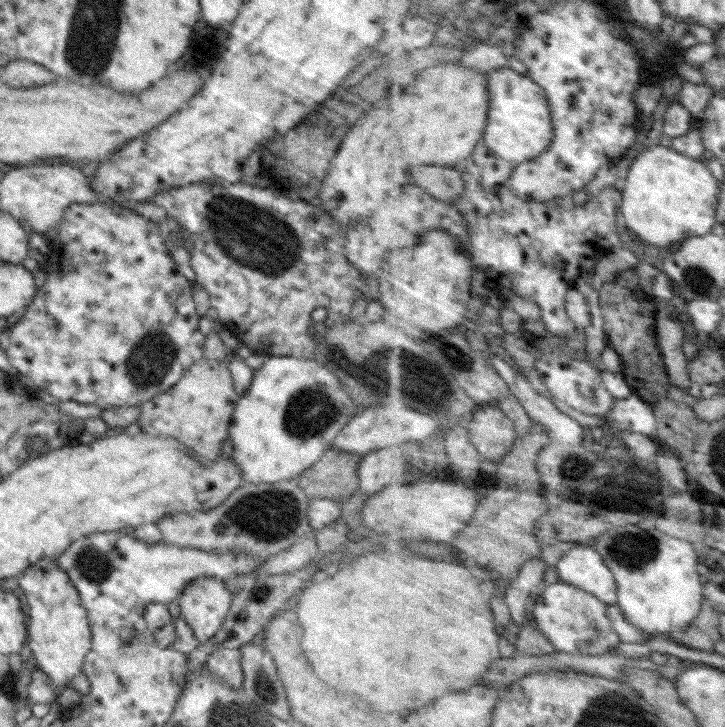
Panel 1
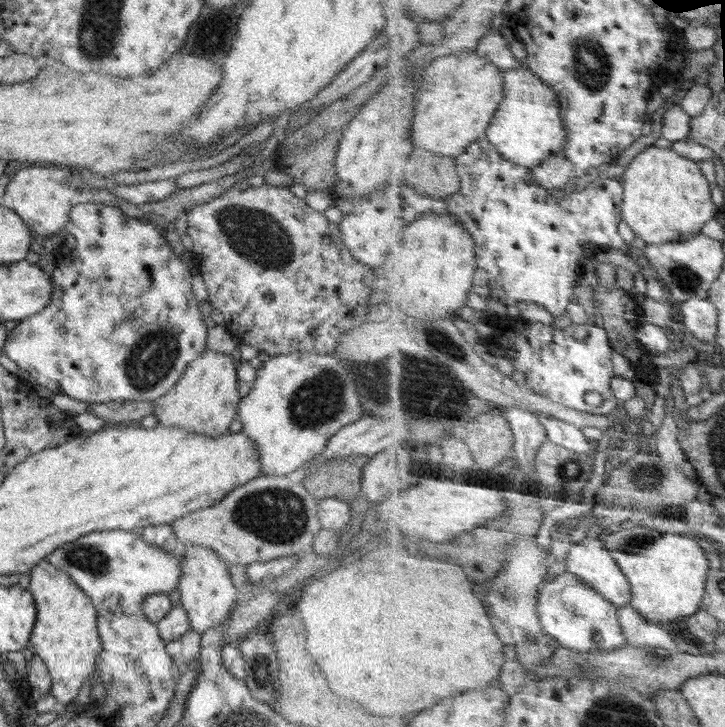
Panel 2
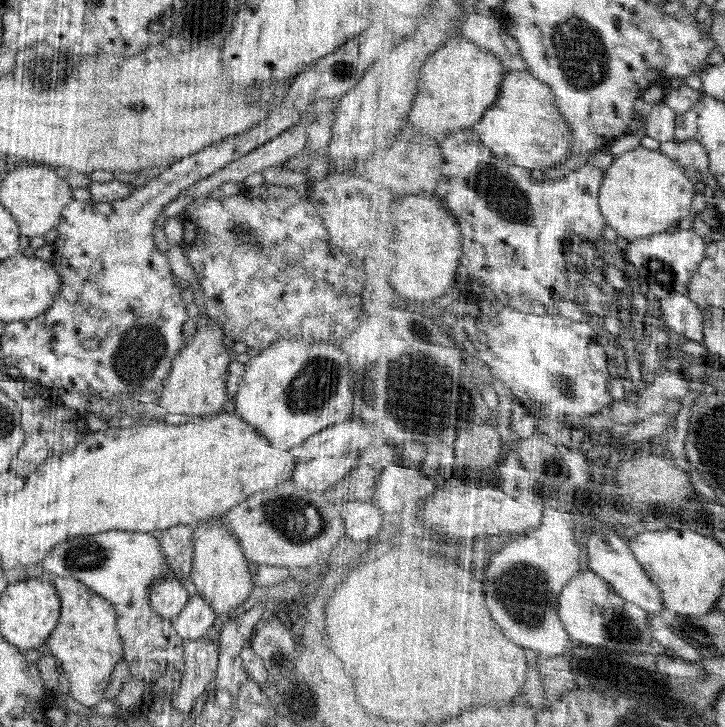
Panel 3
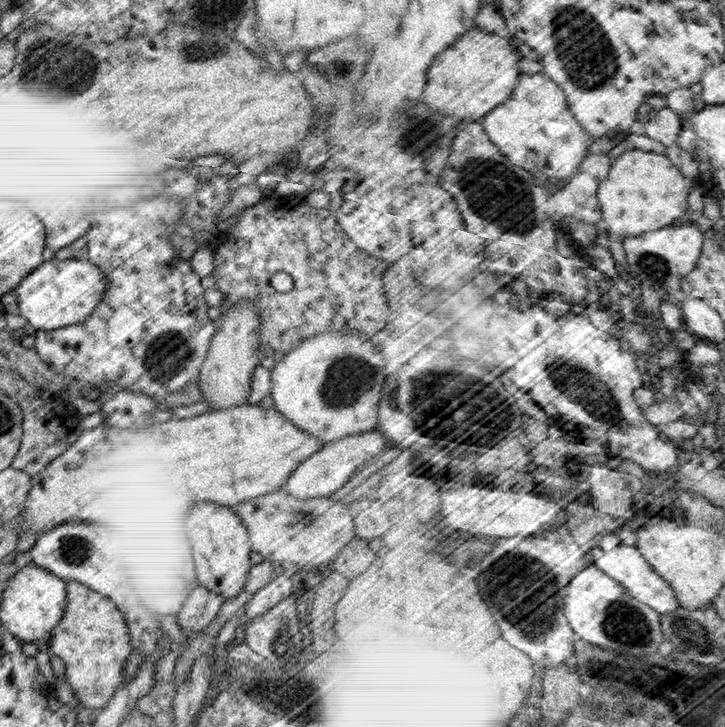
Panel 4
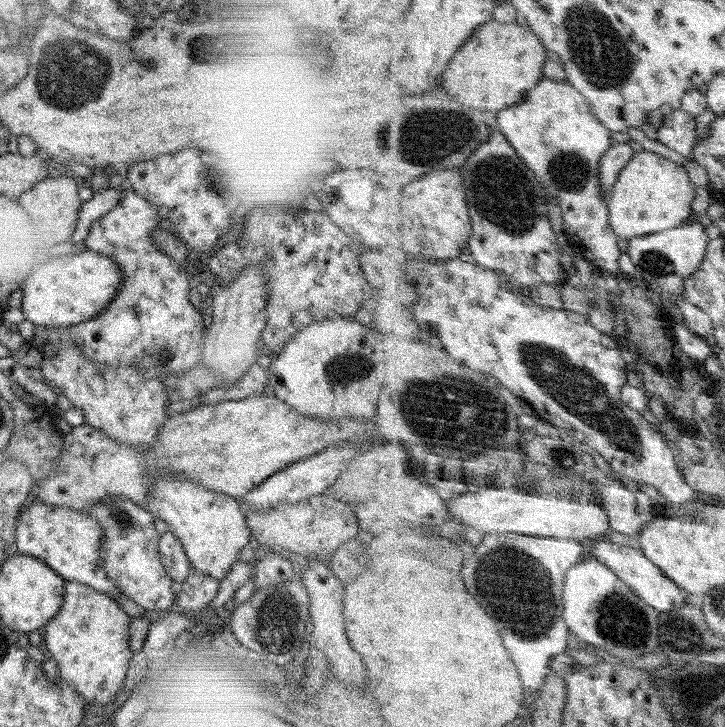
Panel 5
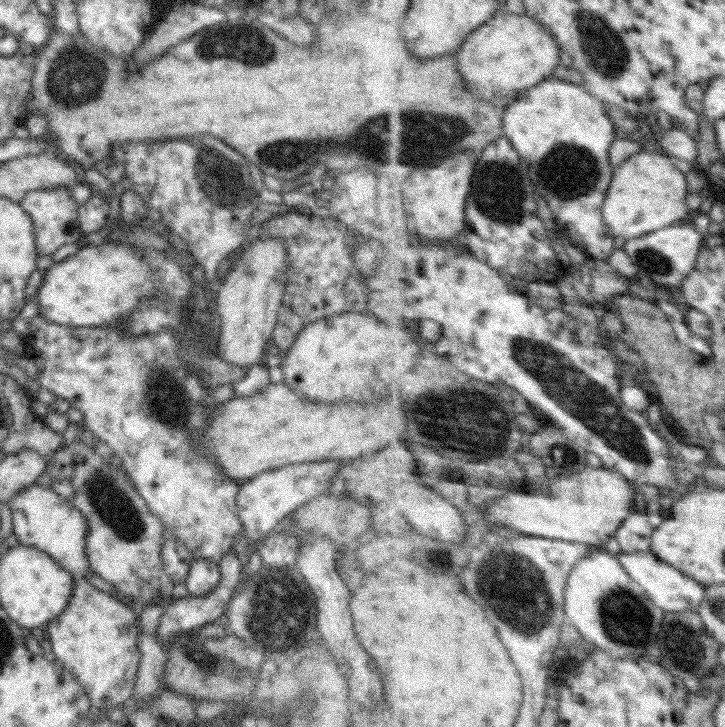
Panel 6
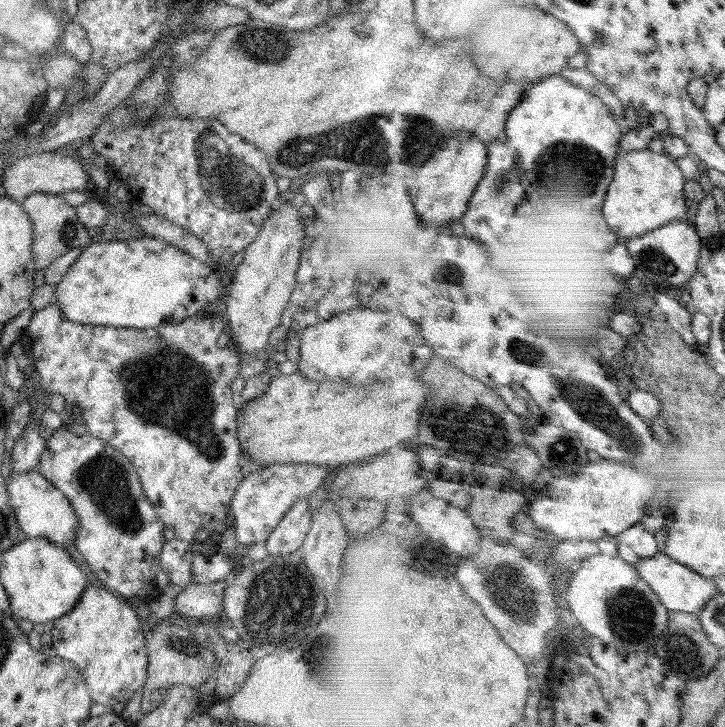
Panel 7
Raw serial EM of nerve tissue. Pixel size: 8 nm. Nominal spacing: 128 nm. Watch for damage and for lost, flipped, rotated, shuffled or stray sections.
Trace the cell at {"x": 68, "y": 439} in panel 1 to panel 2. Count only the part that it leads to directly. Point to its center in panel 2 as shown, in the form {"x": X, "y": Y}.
{"x": 31, "y": 423}

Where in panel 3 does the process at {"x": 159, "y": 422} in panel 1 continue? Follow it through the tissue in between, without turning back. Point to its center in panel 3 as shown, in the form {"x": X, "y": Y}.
{"x": 197, "y": 384}

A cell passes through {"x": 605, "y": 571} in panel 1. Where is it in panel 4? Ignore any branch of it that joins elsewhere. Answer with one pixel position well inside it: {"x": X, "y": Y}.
{"x": 624, "y": 562}

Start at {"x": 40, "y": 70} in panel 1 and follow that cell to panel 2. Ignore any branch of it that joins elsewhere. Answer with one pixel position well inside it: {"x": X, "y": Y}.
{"x": 18, "y": 68}

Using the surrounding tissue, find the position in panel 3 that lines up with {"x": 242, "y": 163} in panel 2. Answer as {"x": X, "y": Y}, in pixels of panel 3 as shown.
{"x": 229, "y": 160}

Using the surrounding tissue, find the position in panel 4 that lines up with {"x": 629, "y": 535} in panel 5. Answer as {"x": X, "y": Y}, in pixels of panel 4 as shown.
{"x": 639, "y": 537}

